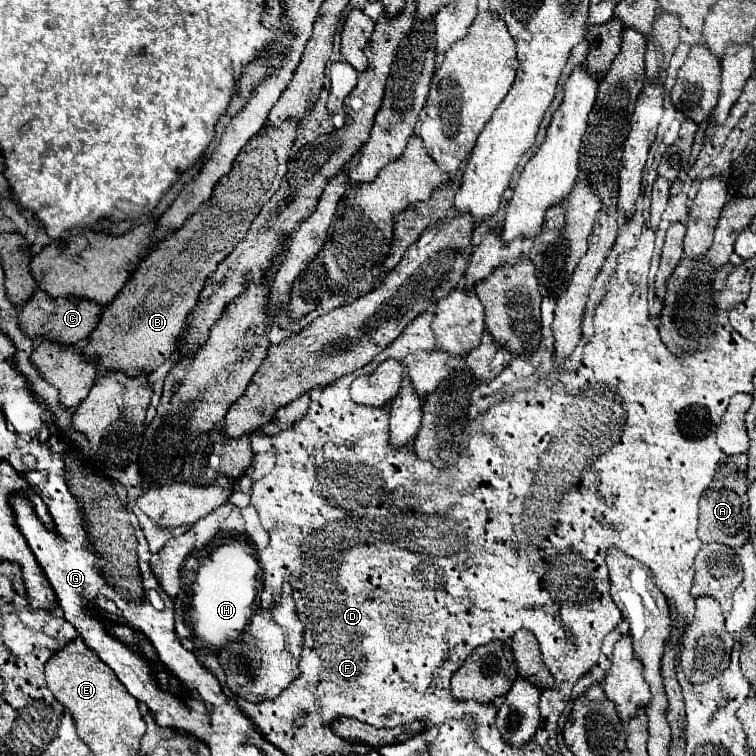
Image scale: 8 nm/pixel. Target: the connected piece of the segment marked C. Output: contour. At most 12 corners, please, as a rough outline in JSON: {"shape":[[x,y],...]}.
{"shape":[[43,290],[21,308],[21,328],[37,338],[79,344],[105,306]]}

